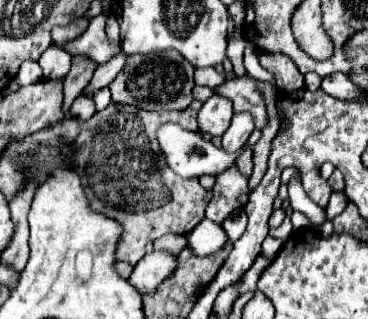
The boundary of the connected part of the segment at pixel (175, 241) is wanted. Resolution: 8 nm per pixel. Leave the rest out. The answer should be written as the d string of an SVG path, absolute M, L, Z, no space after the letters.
M170 234L170 236L164 236L162 240L154 242L154 248L156 250L168 250L172 254L180 254L184 248L186 248L188 240L186 236L178 236L178 234Z

